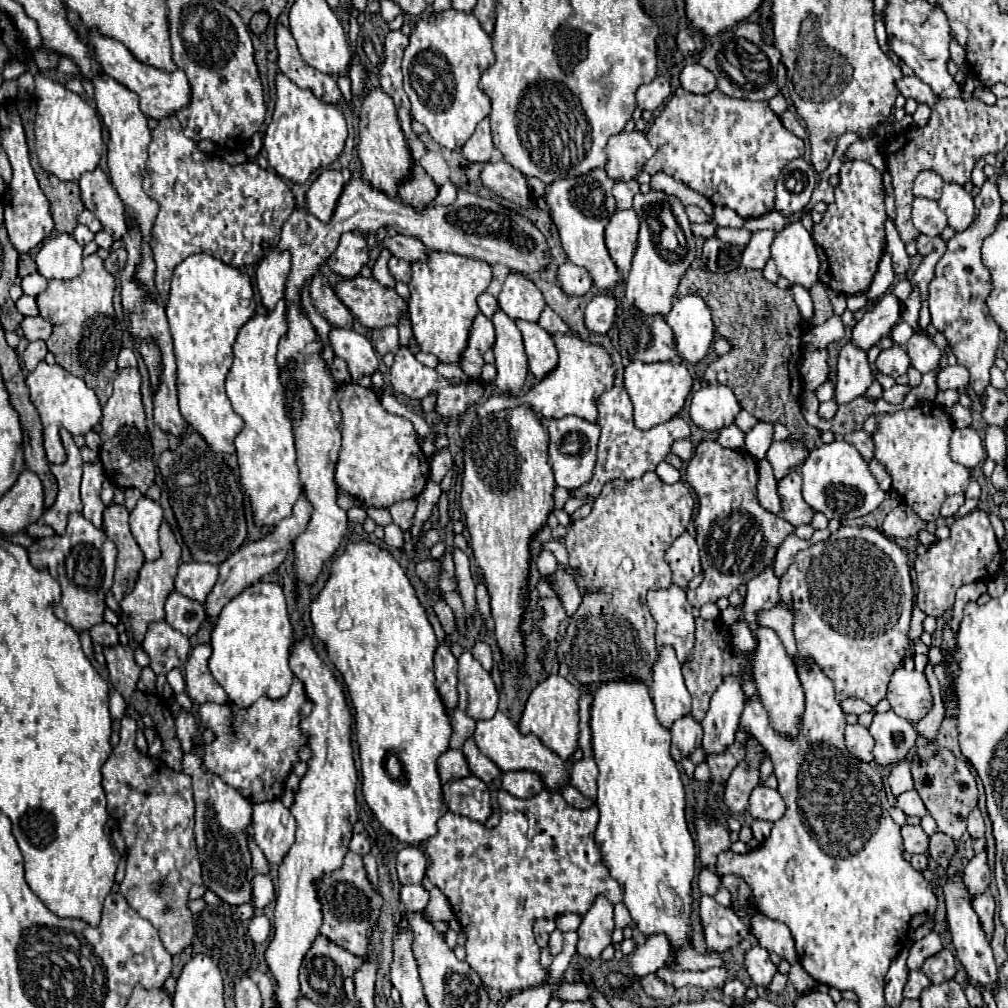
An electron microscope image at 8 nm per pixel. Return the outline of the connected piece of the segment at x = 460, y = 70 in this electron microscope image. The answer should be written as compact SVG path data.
M442 11L432 13L416 23L416 31L410 35L410 45L402 57L402 73L404 73L404 91L412 103L412 117L422 123L430 137L446 149L460 149L472 137L476 125L490 113L490 99L480 91L478 81L486 69L494 65L492 39L486 35L472 13L462 11Z

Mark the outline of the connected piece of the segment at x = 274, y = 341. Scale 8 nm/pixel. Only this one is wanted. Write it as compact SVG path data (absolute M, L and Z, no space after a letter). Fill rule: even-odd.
M282 299L272 313L266 315L254 315L250 323L246 323L236 339L234 345L234 363L226 379L226 393L232 401L232 409L244 419L244 429L236 437L236 455L238 455L238 471L240 471L240 485L244 493L250 499L250 511L256 527L274 527L282 519L292 517L292 507L300 499L300 479L298 479L298 467L296 467L296 447L294 447L294 435L292 435L292 423L286 417L286 405L284 405L284 387L280 385L280 369L276 365L276 349L280 337L286 333L286 301Z

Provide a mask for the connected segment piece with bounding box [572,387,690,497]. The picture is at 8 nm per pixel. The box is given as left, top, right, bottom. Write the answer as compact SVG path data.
M612 387L610 391L602 393L598 399L598 413L600 415L596 425L600 427L600 441L598 441L594 477L590 483L586 483L586 487L572 491L574 497L584 497L584 495L598 497L602 487L614 479L640 479L644 473L654 471L656 465L664 461L664 457L670 453L672 441L690 437L690 427L680 417L672 417L670 421L660 423L658 427L652 427L648 431L636 429L632 423L632 403L626 387Z

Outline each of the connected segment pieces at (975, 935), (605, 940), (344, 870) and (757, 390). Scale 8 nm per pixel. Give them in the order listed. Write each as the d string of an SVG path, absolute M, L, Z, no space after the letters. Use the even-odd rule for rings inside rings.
M954 875L952 881L948 881L944 885L944 895L946 895L946 909L948 909L948 927L950 927L950 933L952 933L952 943L956 947L958 961L964 965L970 981L982 983L982 985L986 985L994 991L996 989L996 979L998 979L998 969L994 965L990 943L988 943L984 931L980 929L978 915L974 913L974 909L970 905L970 899L966 895L966 889L962 887L962 875Z
M598 897L592 909L584 915L582 925L578 927L578 955L582 959L600 957L602 949L612 943L612 921L614 905L608 899Z
M348 851L344 857L344 865L332 873L326 873L316 881L316 895L322 905L322 925L320 935L348 953L366 959L370 955L370 939L380 919L382 895L368 881L368 873L364 869L362 857Z
M740 267L730 275L718 275L708 269L690 269L680 279L676 297L686 297L692 293L700 295L706 301L706 305L712 309L716 333L730 343L730 351L708 365L704 379L708 383L728 385L744 411L754 415L758 421L774 421L786 425L790 429L790 439L802 437L806 447L812 449L820 437L820 431L810 427L800 413L802 379L798 373L798 363L802 355L800 349L804 331L826 323L834 315L832 303L822 283L816 283L810 289L814 303L814 317L810 321L802 317L800 309L790 299L790 291L778 289L762 275L760 269Z

